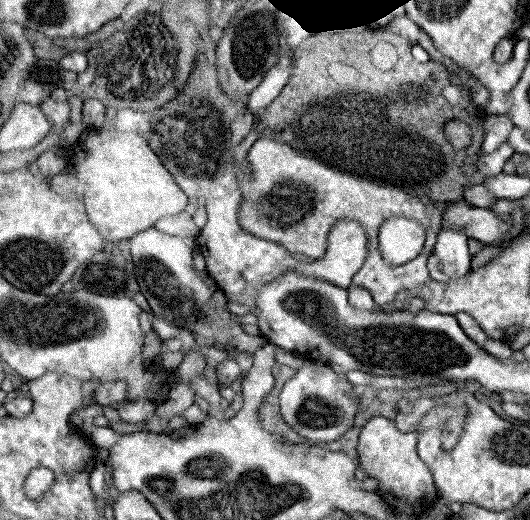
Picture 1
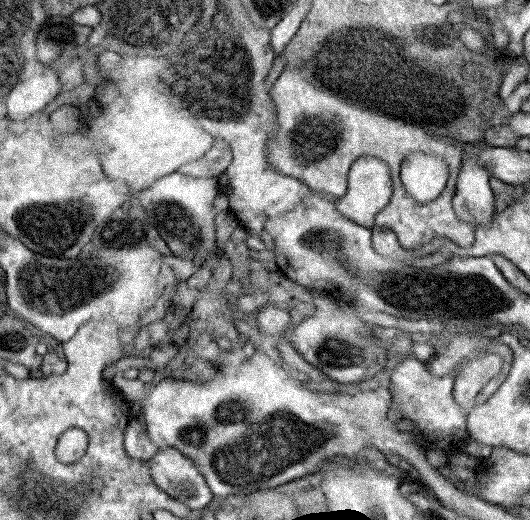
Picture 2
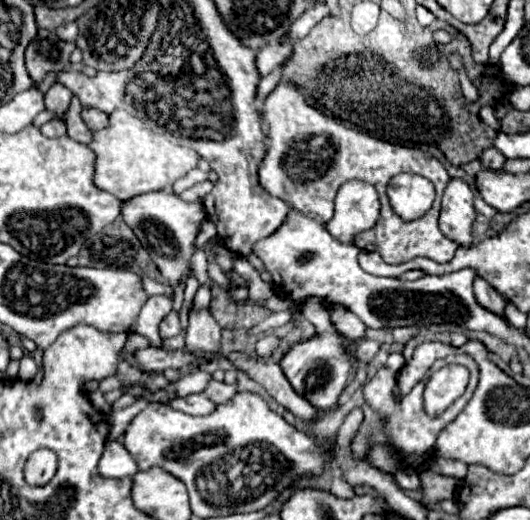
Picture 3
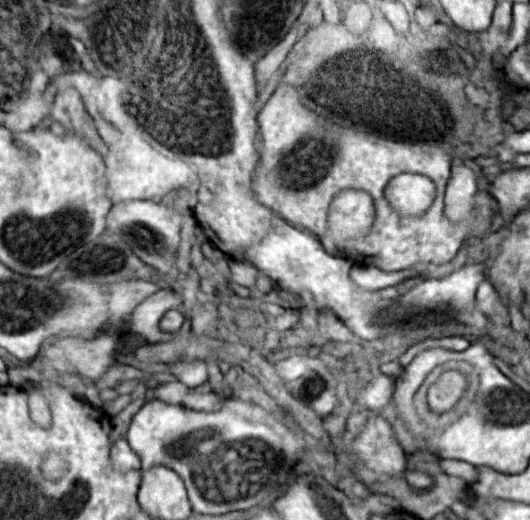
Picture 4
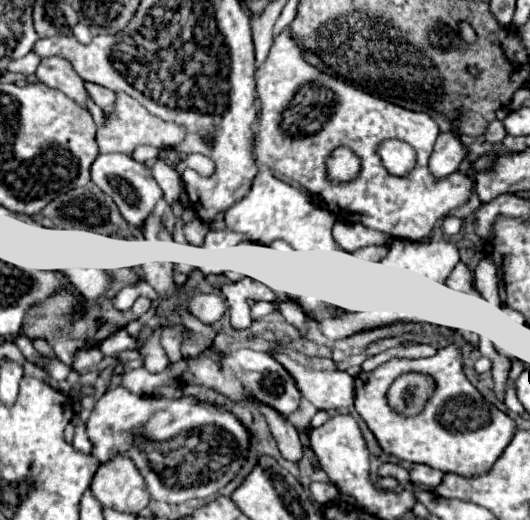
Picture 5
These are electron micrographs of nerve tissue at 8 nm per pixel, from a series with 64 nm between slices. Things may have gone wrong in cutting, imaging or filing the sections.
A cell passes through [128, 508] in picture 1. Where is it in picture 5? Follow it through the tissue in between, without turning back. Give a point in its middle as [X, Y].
[119, 486]

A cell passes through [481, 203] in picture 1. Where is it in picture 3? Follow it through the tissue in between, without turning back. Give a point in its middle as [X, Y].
[492, 159]

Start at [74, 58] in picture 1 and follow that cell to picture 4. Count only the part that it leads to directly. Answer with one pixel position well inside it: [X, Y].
[75, 28]

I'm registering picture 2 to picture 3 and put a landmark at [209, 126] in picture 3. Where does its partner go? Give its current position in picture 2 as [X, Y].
[231, 107]

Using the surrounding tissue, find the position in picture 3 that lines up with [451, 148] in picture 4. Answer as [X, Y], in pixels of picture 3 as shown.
[448, 150]

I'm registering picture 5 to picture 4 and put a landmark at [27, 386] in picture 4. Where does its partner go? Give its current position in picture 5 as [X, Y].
[2, 363]

